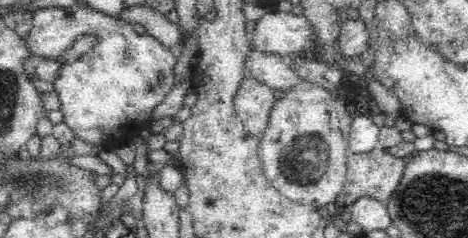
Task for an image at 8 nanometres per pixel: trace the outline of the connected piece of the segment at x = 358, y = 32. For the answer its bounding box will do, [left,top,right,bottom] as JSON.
[338,18,369,59]

